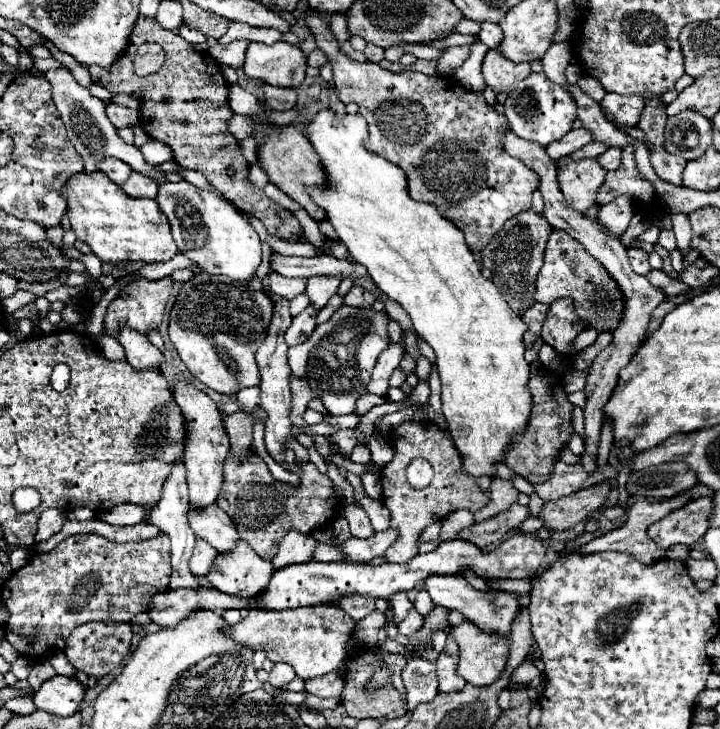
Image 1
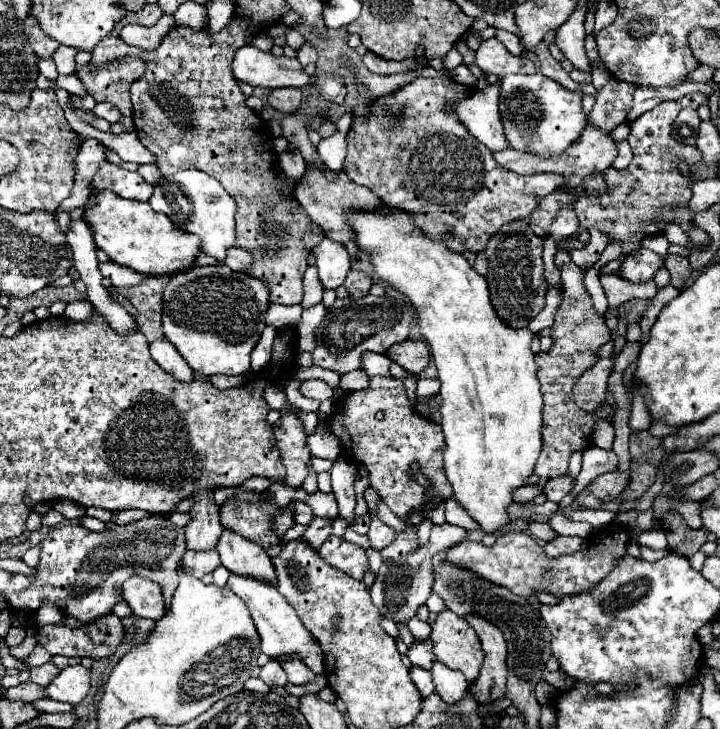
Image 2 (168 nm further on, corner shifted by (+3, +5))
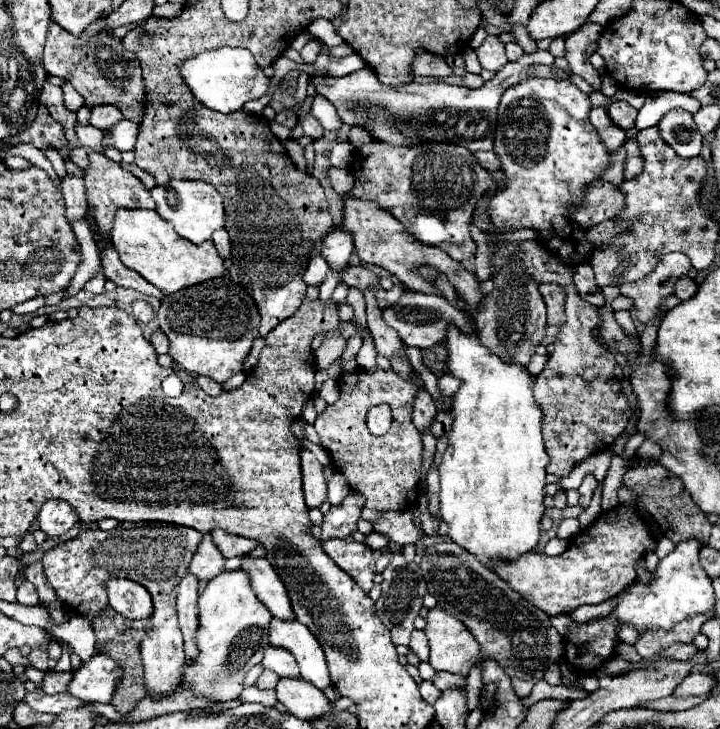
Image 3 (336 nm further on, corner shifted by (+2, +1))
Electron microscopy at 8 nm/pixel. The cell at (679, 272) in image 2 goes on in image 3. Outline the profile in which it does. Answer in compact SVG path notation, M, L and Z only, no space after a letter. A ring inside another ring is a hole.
M685 276L685 278L679 278L677 280L677 286L675 286L675 296L679 298L679 300L689 300L693 294L697 292L697 284L689 278L689 276Z

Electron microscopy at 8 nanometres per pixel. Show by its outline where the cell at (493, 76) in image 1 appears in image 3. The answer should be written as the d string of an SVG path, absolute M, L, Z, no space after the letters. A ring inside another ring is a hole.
M487 36L485 42L477 48L477 56L481 66L491 72L499 72L509 62L505 56L505 46L497 36Z

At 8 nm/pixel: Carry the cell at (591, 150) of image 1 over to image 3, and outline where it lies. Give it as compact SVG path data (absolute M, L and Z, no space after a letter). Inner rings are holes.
M675 92L649 94L647 100L645 100L645 106L637 114L635 130L643 130L643 128L657 124L673 108L683 108L683 110L695 114L701 108L701 104L691 96L681 96L681 94L675 94Z

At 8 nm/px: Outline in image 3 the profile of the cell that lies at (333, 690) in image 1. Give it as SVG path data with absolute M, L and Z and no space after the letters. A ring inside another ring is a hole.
M267 646L267 648L265 648L265 658L263 658L261 664L263 664L267 670L277 672L281 678L285 678L285 676L289 676L289 678L299 678L297 662L295 662L293 654L289 654L287 650Z

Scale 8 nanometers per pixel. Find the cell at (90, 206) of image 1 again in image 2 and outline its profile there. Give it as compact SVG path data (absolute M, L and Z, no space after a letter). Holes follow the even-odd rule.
M112 192L96 194L96 210L84 210L84 220L90 222L94 242L112 262L132 268L148 276L174 276L194 266L202 242L198 236L176 228L166 214L154 212L148 202L124 200Z

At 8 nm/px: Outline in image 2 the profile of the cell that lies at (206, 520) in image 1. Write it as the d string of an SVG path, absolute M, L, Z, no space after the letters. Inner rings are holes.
M224 530L216 550L220 554L222 564L232 574L276 584L274 566L272 566L270 556L266 554L266 550L246 538L240 538L240 534L232 534L230 530Z

